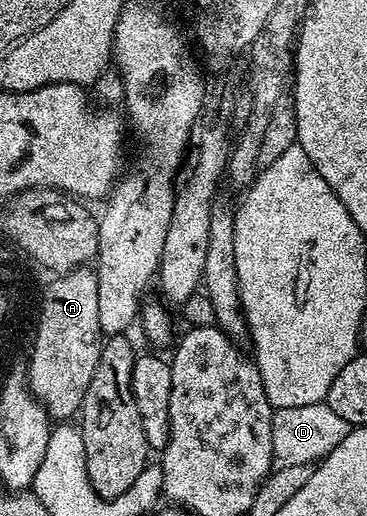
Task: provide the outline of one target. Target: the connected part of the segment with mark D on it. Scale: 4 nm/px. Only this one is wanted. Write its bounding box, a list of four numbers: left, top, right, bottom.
[272,401,350,470]

